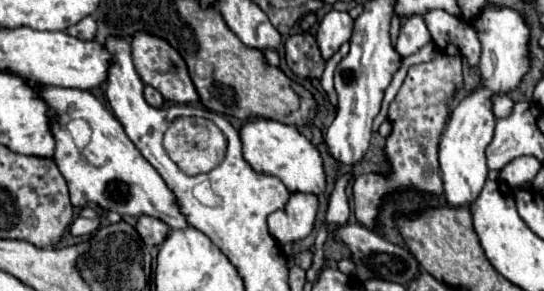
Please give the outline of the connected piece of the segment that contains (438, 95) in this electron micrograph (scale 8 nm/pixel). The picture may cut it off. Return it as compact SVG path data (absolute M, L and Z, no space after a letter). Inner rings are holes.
M437 53L431 61L419 63L409 67L409 73L389 105L389 121L391 121L391 135L385 143L385 155L391 165L391 175L385 177L381 173L367 173L359 175L353 185L355 197L355 215L361 225L373 229L373 219L377 217L381 199L397 189L415 187L423 193L439 197L443 193L443 179L437 161L439 139L445 129L445 121L449 117L449 103L453 95L463 87L463 63L459 57L449 57Z

